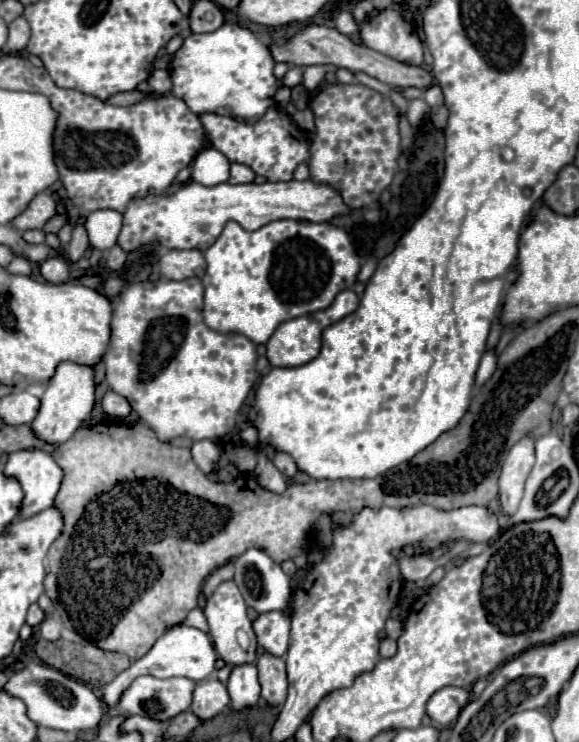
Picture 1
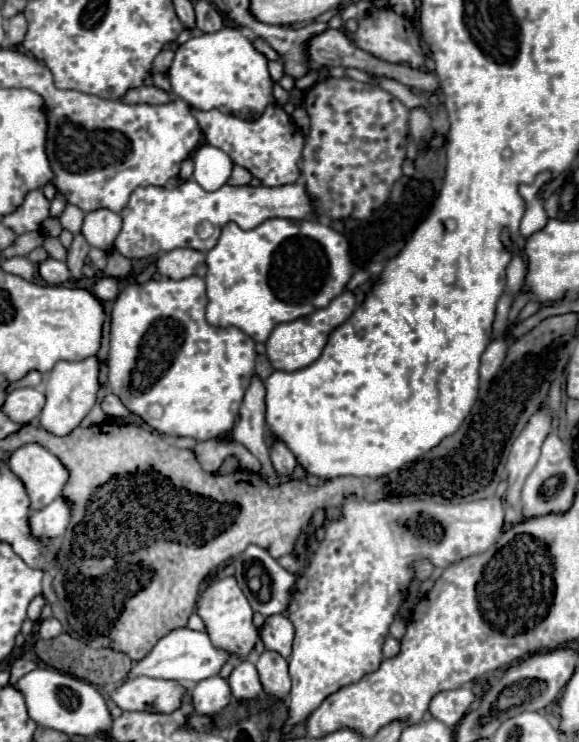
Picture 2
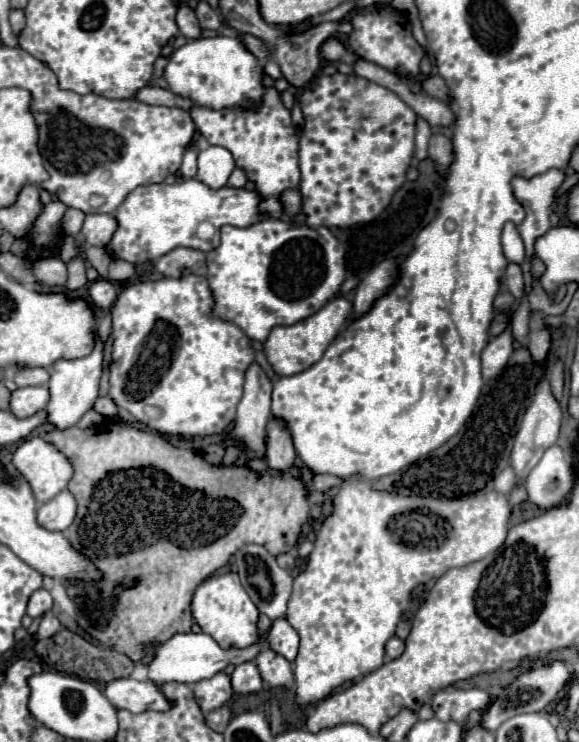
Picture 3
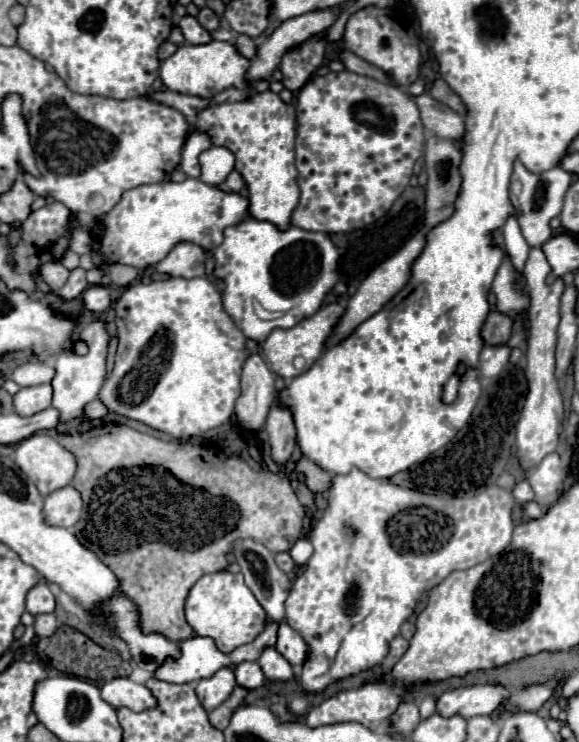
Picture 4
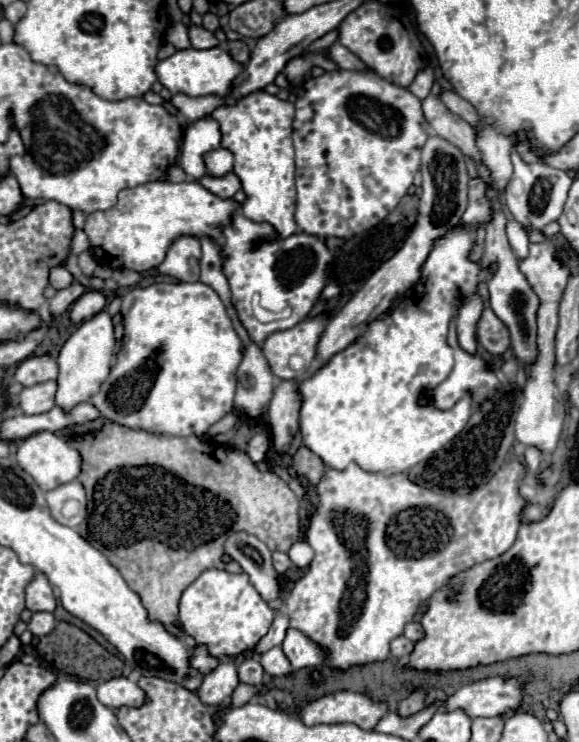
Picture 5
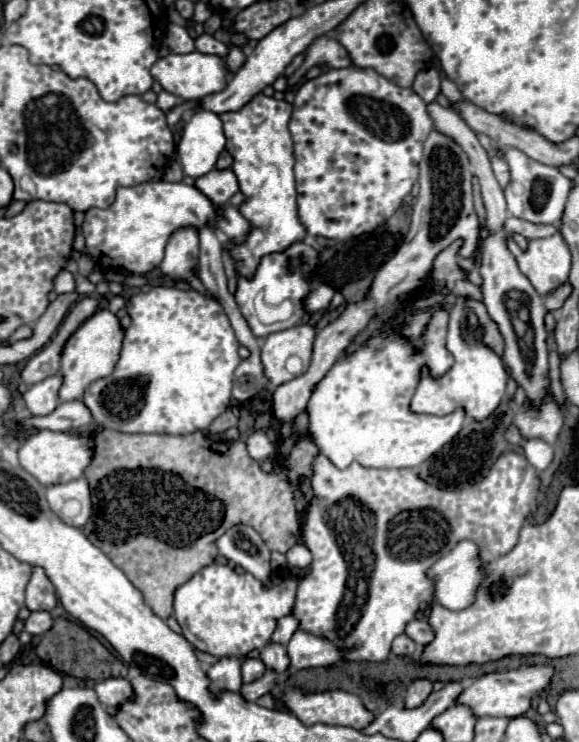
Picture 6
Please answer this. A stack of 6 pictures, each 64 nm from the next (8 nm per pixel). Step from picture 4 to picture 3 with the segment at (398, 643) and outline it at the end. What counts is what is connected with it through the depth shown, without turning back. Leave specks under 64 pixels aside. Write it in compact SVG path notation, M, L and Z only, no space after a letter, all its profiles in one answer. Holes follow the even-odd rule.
M392 636L392 638L386 642L386 656L388 656L388 658L398 658L402 652L404 652L404 640Z

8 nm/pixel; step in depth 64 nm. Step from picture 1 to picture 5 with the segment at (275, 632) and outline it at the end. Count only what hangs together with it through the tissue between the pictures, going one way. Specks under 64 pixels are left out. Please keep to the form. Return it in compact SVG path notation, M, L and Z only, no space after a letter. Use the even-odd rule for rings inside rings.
M288 628L286 638L282 642L282 650L294 670L312 668L312 662L326 660L326 652L318 644L308 640L300 630L294 630L294 628Z

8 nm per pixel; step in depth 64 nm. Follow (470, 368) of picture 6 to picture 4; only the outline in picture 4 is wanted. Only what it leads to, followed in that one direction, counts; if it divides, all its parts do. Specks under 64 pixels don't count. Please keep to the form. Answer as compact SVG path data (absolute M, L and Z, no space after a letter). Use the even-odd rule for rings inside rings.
M460 366L460 368L458 368L458 374L452 376L452 378L446 382L446 386L444 386L444 394L442 394L442 400L444 400L444 402L452 402L452 400L456 398L456 392L458 392L458 384L460 384L460 376L462 376L462 372L464 372L464 366Z

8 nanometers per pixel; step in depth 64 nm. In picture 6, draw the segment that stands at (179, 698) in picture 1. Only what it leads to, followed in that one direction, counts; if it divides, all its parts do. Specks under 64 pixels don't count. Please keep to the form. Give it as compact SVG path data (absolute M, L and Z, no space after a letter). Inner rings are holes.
M108 678L94 686L104 706L120 706L134 698L134 688L126 678Z

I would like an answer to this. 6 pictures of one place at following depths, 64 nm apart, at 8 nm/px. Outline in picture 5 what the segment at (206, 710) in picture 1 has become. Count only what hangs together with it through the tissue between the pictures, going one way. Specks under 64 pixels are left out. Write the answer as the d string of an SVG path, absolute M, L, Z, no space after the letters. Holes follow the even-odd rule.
M230 660L220 662L220 666L202 678L202 684L198 688L198 696L206 706L218 706L226 698L232 696L234 688L238 686L238 672L236 666Z

